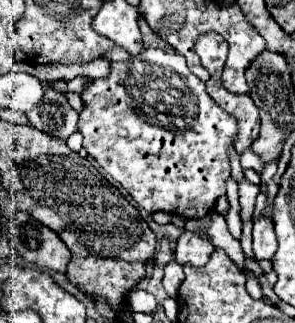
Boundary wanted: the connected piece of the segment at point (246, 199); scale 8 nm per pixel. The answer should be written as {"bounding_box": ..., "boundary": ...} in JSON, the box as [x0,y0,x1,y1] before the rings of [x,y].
{"bounding_box":[239,180,259,222],"boundary":[[[241,180],[239,182],[239,204],[241,204],[241,220],[243,222],[251,220],[257,194],[259,194],[259,186],[251,184],[249,180]]]}

